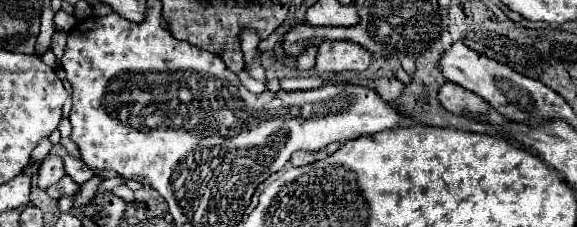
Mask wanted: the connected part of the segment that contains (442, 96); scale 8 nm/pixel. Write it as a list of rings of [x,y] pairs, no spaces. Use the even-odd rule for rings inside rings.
[[[445,82],[439,88],[437,98],[445,110],[449,110],[453,114],[463,114],[463,110],[467,110],[473,118],[487,114],[491,108],[481,96],[477,96],[475,92],[469,92],[469,90],[461,88],[459,84],[453,84],[453,82]]]

